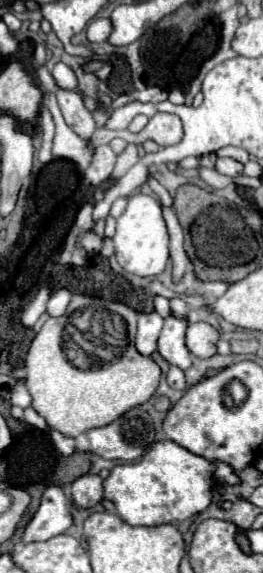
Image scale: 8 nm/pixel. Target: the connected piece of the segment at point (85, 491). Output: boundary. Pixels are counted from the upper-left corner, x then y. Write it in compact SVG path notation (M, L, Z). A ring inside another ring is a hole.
M84 475L72 483L72 499L76 505L96 505L102 501L102 477Z

